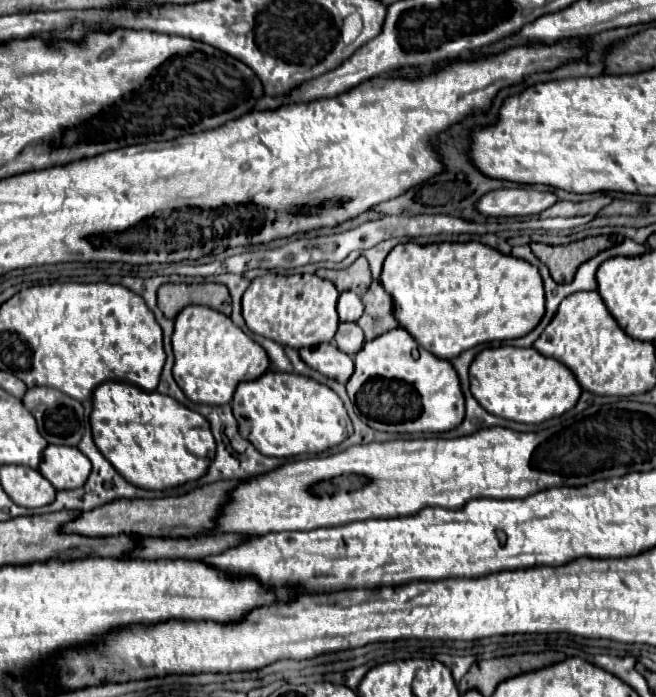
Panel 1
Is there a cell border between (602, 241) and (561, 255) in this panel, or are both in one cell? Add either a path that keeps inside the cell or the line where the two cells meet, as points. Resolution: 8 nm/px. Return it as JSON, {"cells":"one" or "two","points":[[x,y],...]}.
{"cells":"one","points":[[581,248]]}

